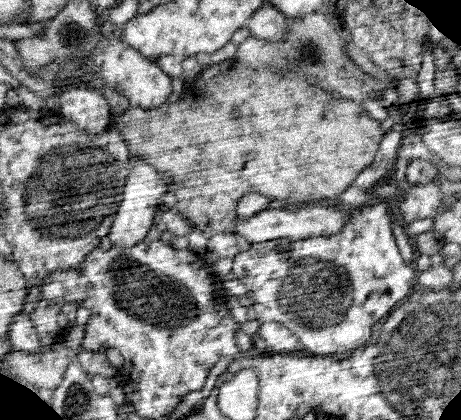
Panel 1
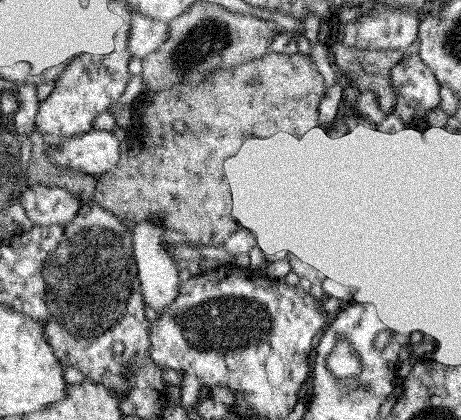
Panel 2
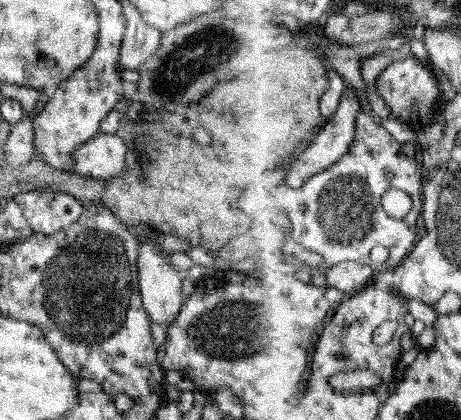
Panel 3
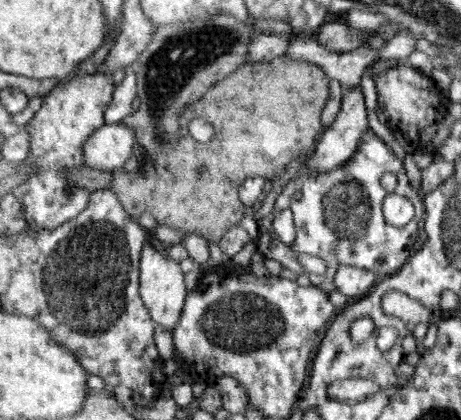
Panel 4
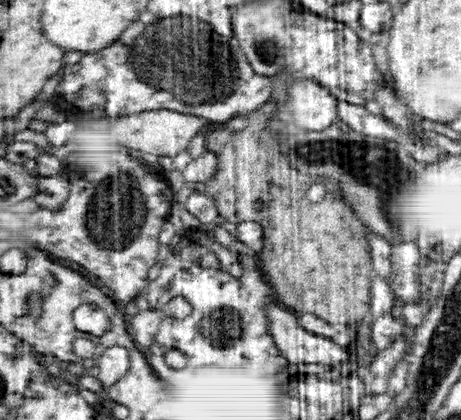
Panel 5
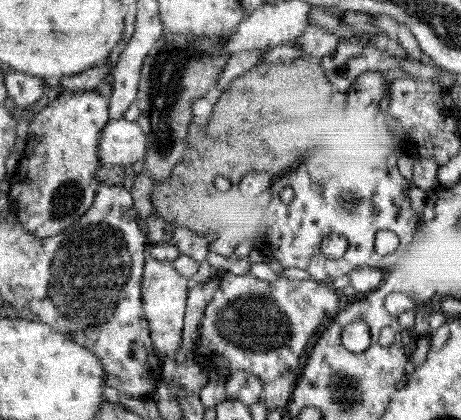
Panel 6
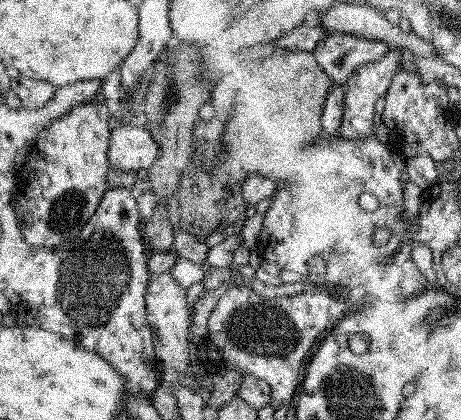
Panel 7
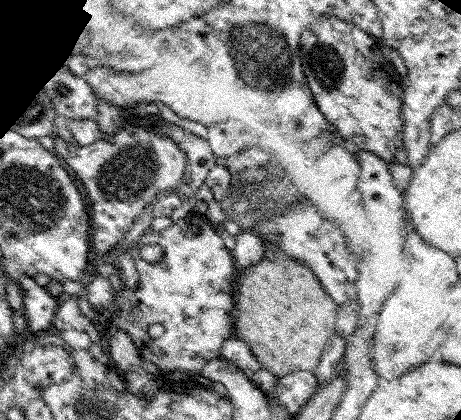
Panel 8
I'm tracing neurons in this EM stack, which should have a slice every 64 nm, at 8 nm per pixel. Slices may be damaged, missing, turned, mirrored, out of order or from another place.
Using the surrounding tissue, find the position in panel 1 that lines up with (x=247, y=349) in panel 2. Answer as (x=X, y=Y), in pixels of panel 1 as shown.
(x=166, y=334)

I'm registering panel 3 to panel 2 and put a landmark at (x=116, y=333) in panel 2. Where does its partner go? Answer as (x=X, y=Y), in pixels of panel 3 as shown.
(x=116, y=340)

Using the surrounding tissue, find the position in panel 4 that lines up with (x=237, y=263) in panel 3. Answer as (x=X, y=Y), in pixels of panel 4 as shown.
(x=236, y=256)

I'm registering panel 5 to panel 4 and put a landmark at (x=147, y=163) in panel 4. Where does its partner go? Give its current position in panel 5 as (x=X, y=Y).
(x=289, y=134)

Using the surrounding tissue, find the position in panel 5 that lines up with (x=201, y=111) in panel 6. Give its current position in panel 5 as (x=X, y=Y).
(x=333, y=194)

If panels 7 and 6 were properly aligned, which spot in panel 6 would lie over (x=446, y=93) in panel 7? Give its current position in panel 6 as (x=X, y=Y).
(x=450, y=100)

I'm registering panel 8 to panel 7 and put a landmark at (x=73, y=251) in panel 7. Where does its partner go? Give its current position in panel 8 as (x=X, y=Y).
(x=293, y=55)

